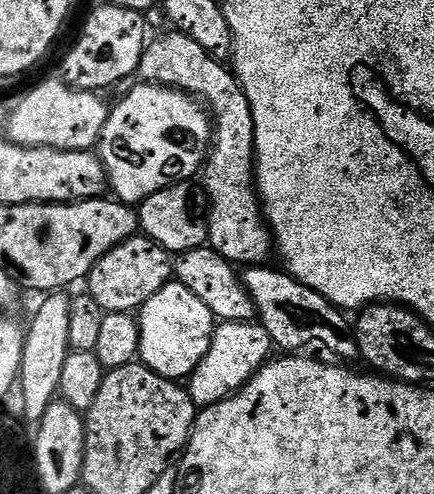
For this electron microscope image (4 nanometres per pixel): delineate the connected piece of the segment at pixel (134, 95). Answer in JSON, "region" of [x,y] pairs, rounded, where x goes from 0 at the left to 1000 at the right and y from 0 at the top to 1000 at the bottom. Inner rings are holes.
{"region":[[[320,170],[270,215],[256,217],[226,289],[226,318],[240,336],[247,374],[274,407],[297,413],[334,409],[355,389],[408,368],[449,362],[477,322],[493,269],[482,225],[442,192],[366,170]]]}

